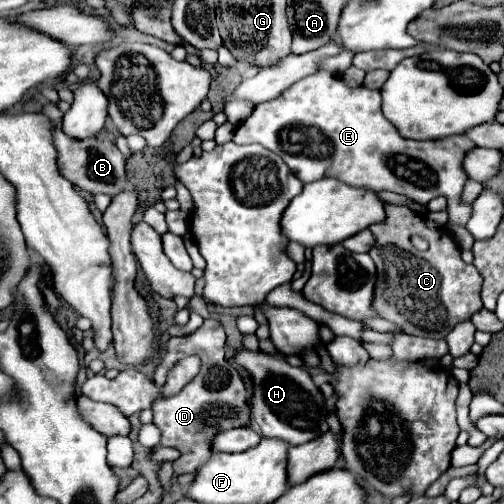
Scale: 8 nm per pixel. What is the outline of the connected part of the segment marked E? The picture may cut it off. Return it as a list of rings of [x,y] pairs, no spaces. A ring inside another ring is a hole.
[[[328,70],[308,76],[270,102],[262,102],[236,128],[236,144],[258,142],[276,152],[288,168],[304,182],[324,176],[338,178],[352,186],[370,190],[390,190],[428,204],[436,196],[448,196],[450,222],[464,226],[472,212],[470,204],[460,202],[466,182],[462,168],[464,156],[476,148],[468,136],[448,136],[440,140],[408,140],[382,114],[380,90],[348,88],[340,76]]]

